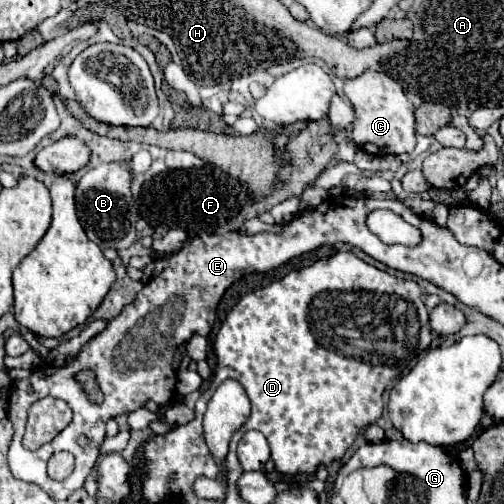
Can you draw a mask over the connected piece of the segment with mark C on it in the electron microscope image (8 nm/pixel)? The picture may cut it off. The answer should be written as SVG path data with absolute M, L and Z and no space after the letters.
M365 71L355 79L345 81L345 95L355 107L357 121L353 139L361 149L373 155L401 155L411 153L415 147L415 117L413 103L407 99L399 83L389 75L377 71Z

